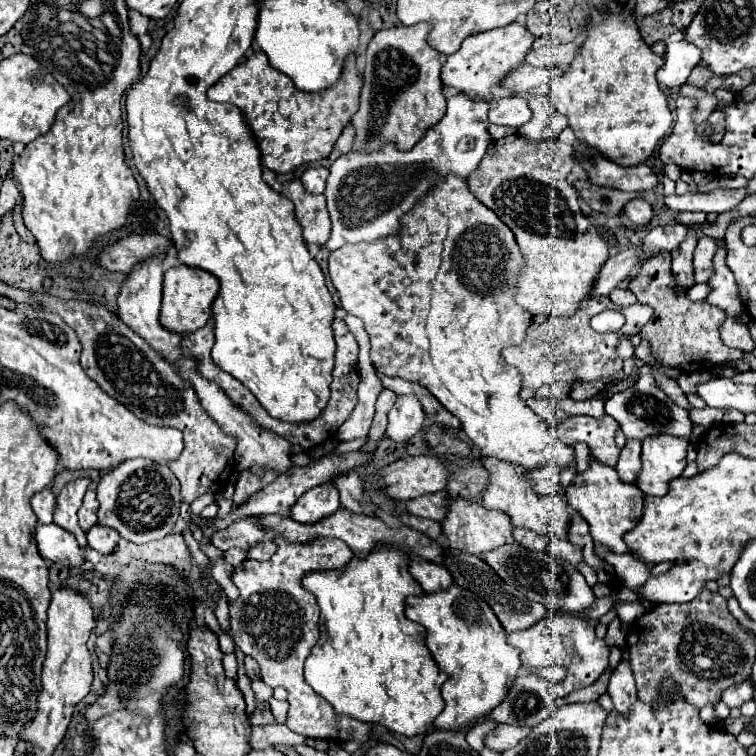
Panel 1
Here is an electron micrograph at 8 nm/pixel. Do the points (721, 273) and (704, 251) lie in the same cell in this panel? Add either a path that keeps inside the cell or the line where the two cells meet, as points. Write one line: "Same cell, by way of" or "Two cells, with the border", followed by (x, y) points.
Two cells, with the border (706, 283), (710, 279), (711, 273), (713, 272), (713, 257), (715, 254), (715, 249), (717, 249), (718, 242)

